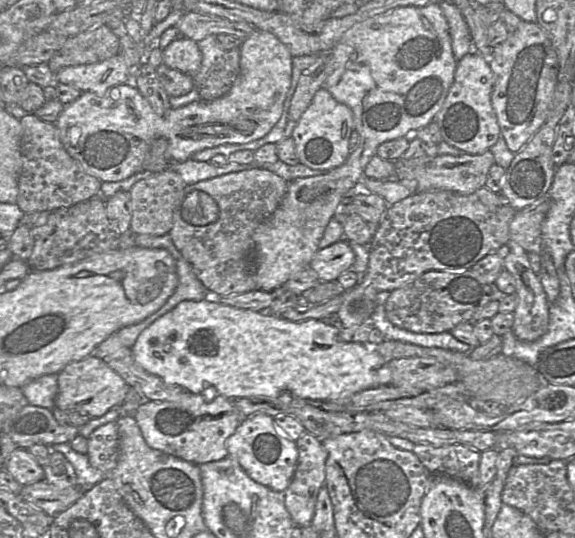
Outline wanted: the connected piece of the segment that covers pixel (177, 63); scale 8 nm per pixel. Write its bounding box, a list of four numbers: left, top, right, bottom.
[163,37,202,76]

